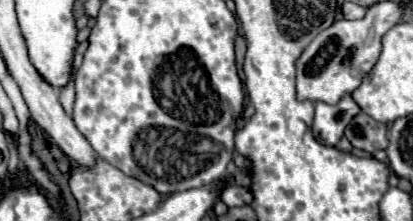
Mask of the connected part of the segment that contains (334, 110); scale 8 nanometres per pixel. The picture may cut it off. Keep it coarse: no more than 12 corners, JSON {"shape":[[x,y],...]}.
{"shape":[[351,96],[337,104],[315,102],[313,130],[335,146],[359,106]]}

